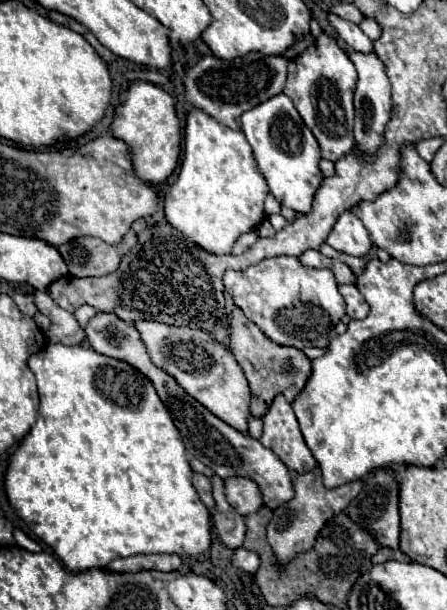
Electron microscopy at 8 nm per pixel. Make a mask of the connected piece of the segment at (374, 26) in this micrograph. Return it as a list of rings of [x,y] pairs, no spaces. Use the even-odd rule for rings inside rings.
[[[371,17],[363,19],[363,23],[361,23],[359,27],[361,27],[361,31],[363,31],[371,41],[377,41],[379,35],[381,35],[381,27],[379,27],[379,23],[377,23],[375,19],[371,19]]]

